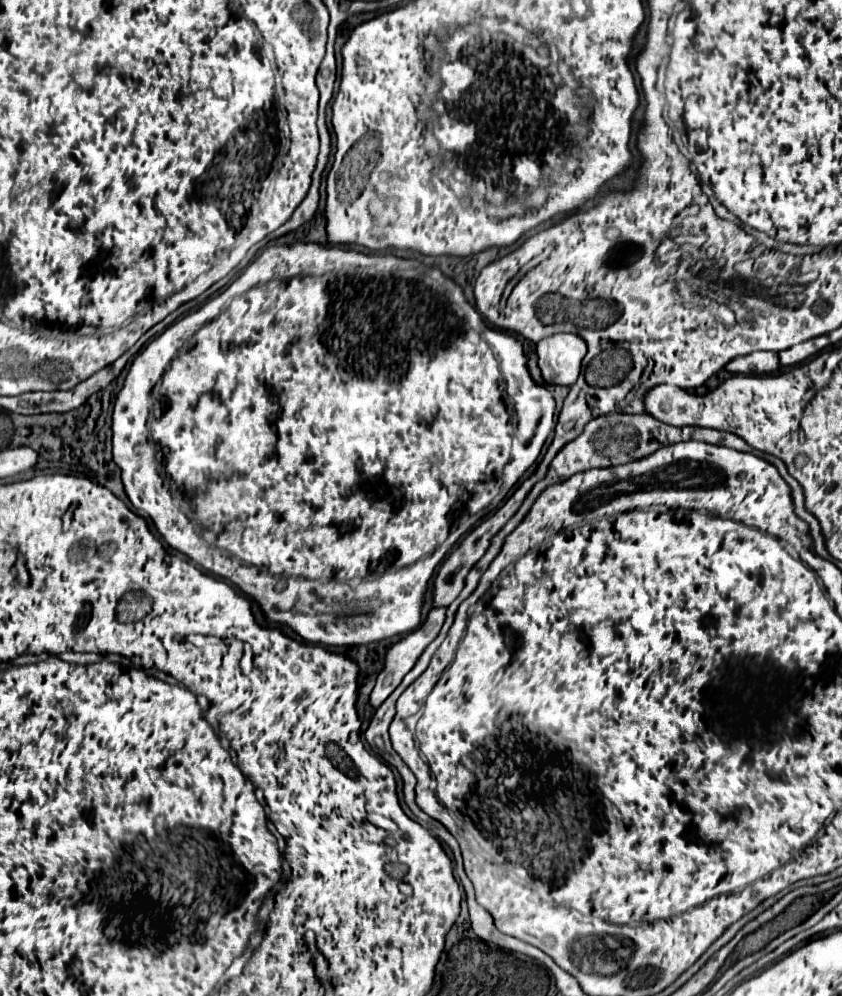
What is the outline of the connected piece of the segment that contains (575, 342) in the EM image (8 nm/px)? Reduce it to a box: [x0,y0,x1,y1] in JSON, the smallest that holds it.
[536,334,586,386]

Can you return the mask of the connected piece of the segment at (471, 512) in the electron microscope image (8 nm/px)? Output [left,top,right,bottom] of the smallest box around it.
[112,242,556,646]

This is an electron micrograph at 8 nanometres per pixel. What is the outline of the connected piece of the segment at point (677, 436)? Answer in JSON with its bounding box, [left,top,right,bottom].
[366,414,756,844]

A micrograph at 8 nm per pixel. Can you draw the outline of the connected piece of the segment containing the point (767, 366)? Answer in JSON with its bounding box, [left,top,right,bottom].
[726,352,780,376]

